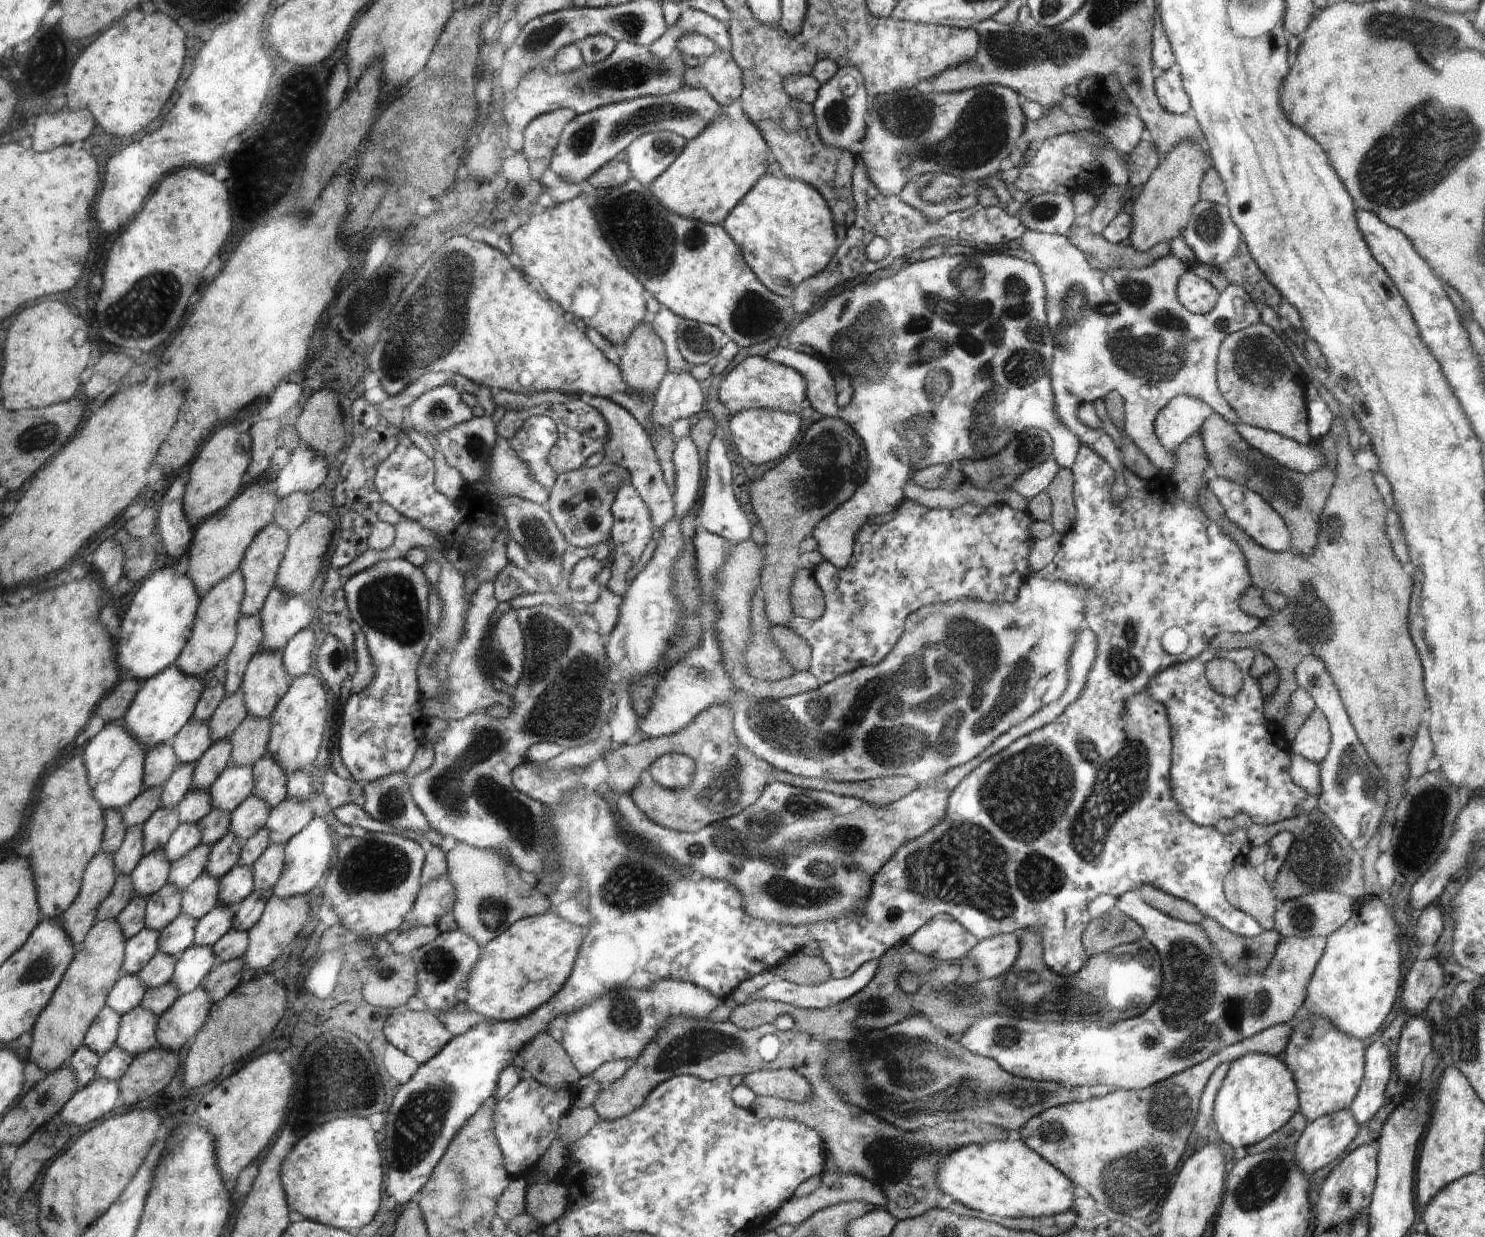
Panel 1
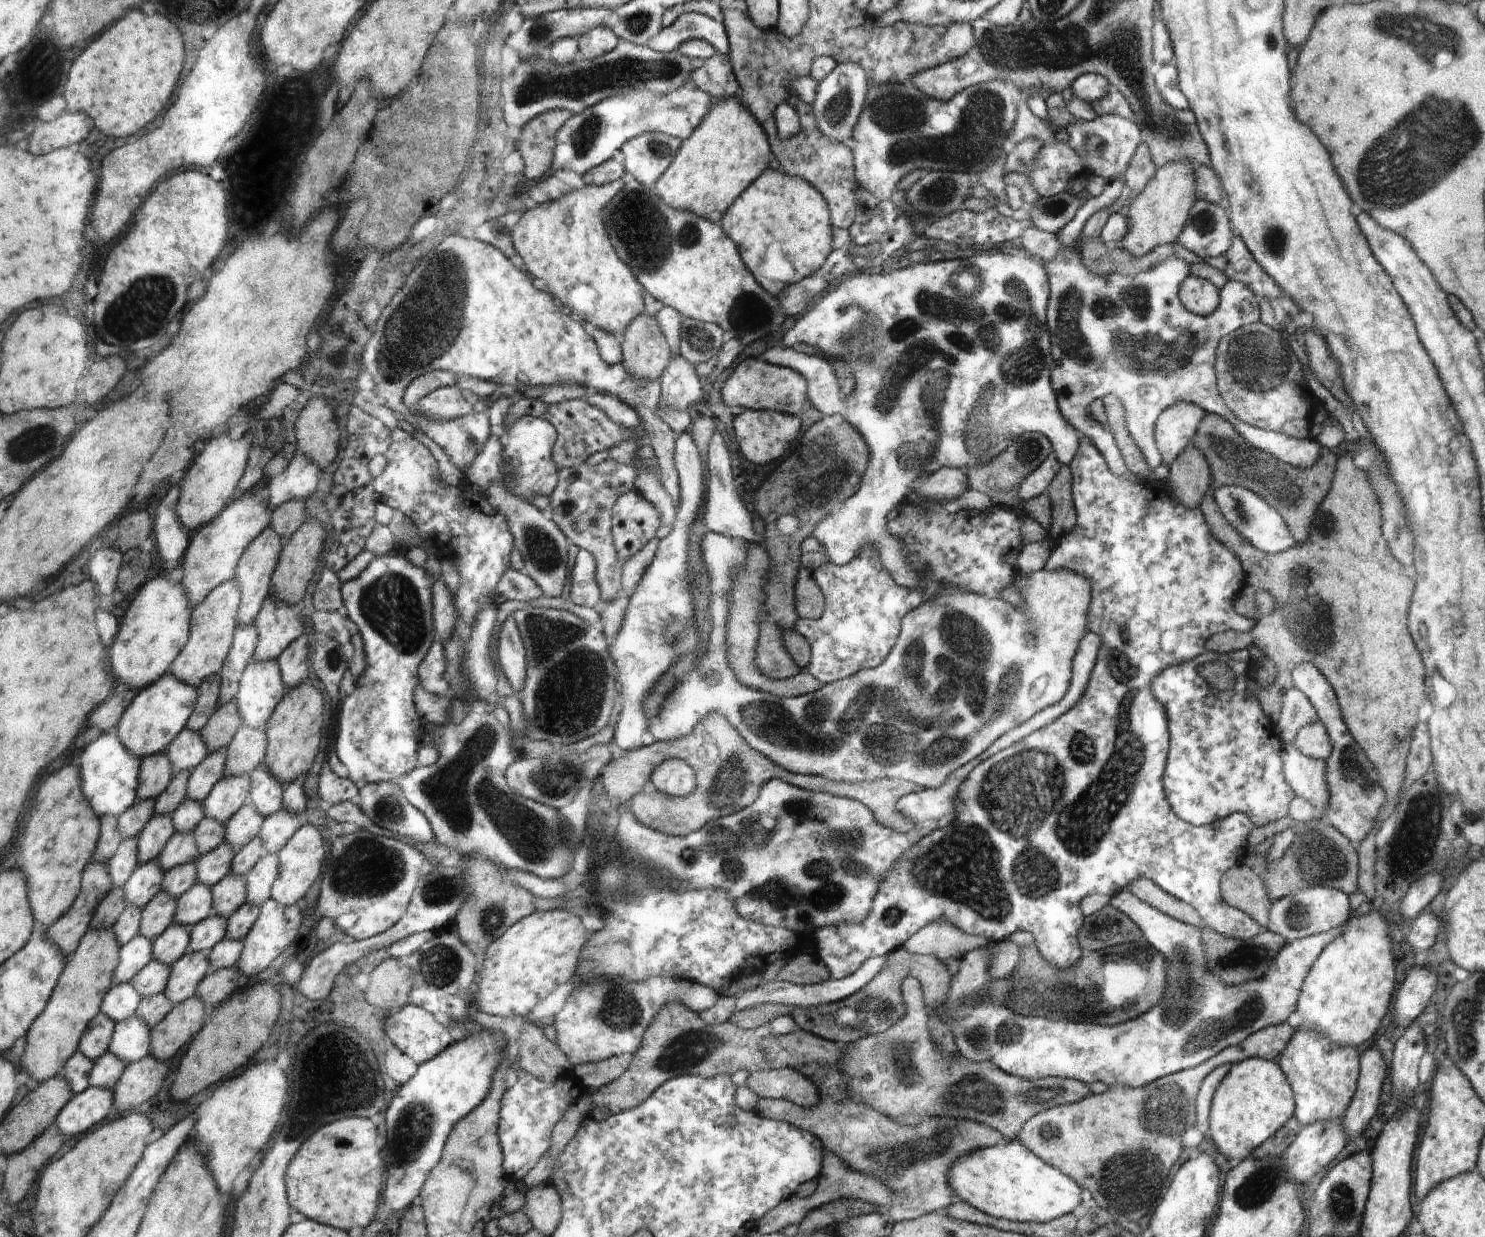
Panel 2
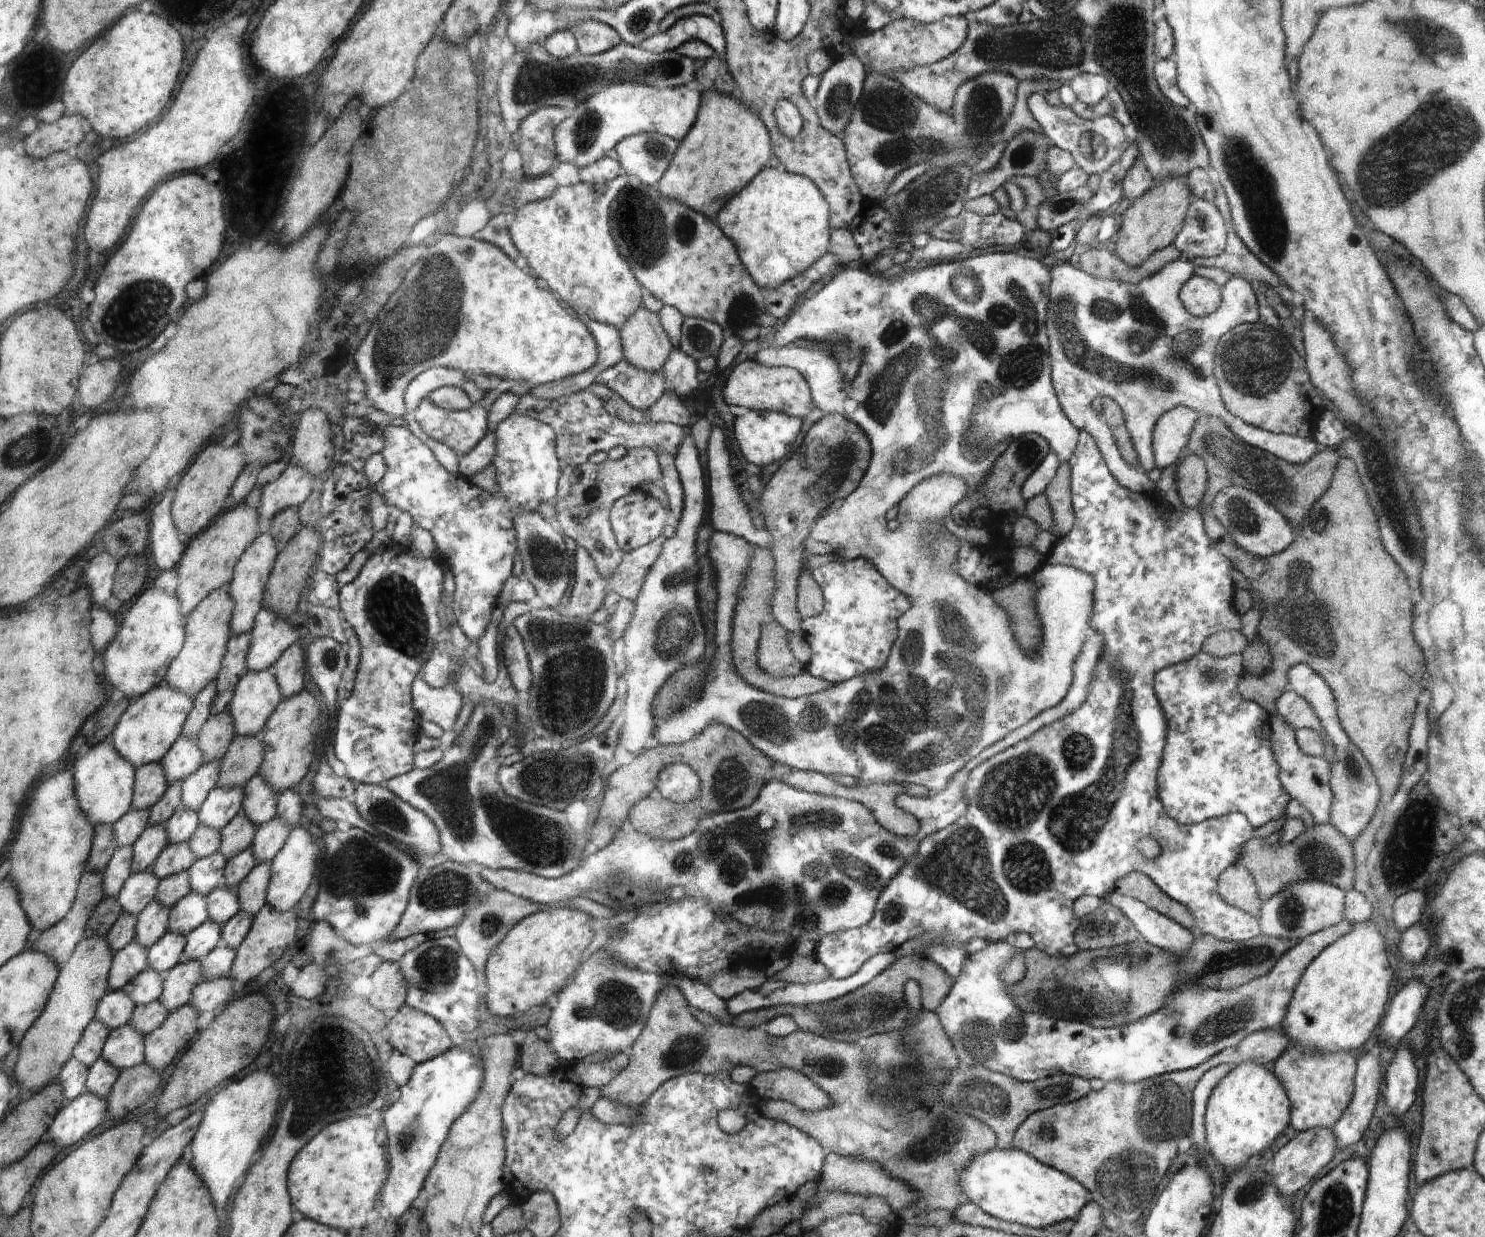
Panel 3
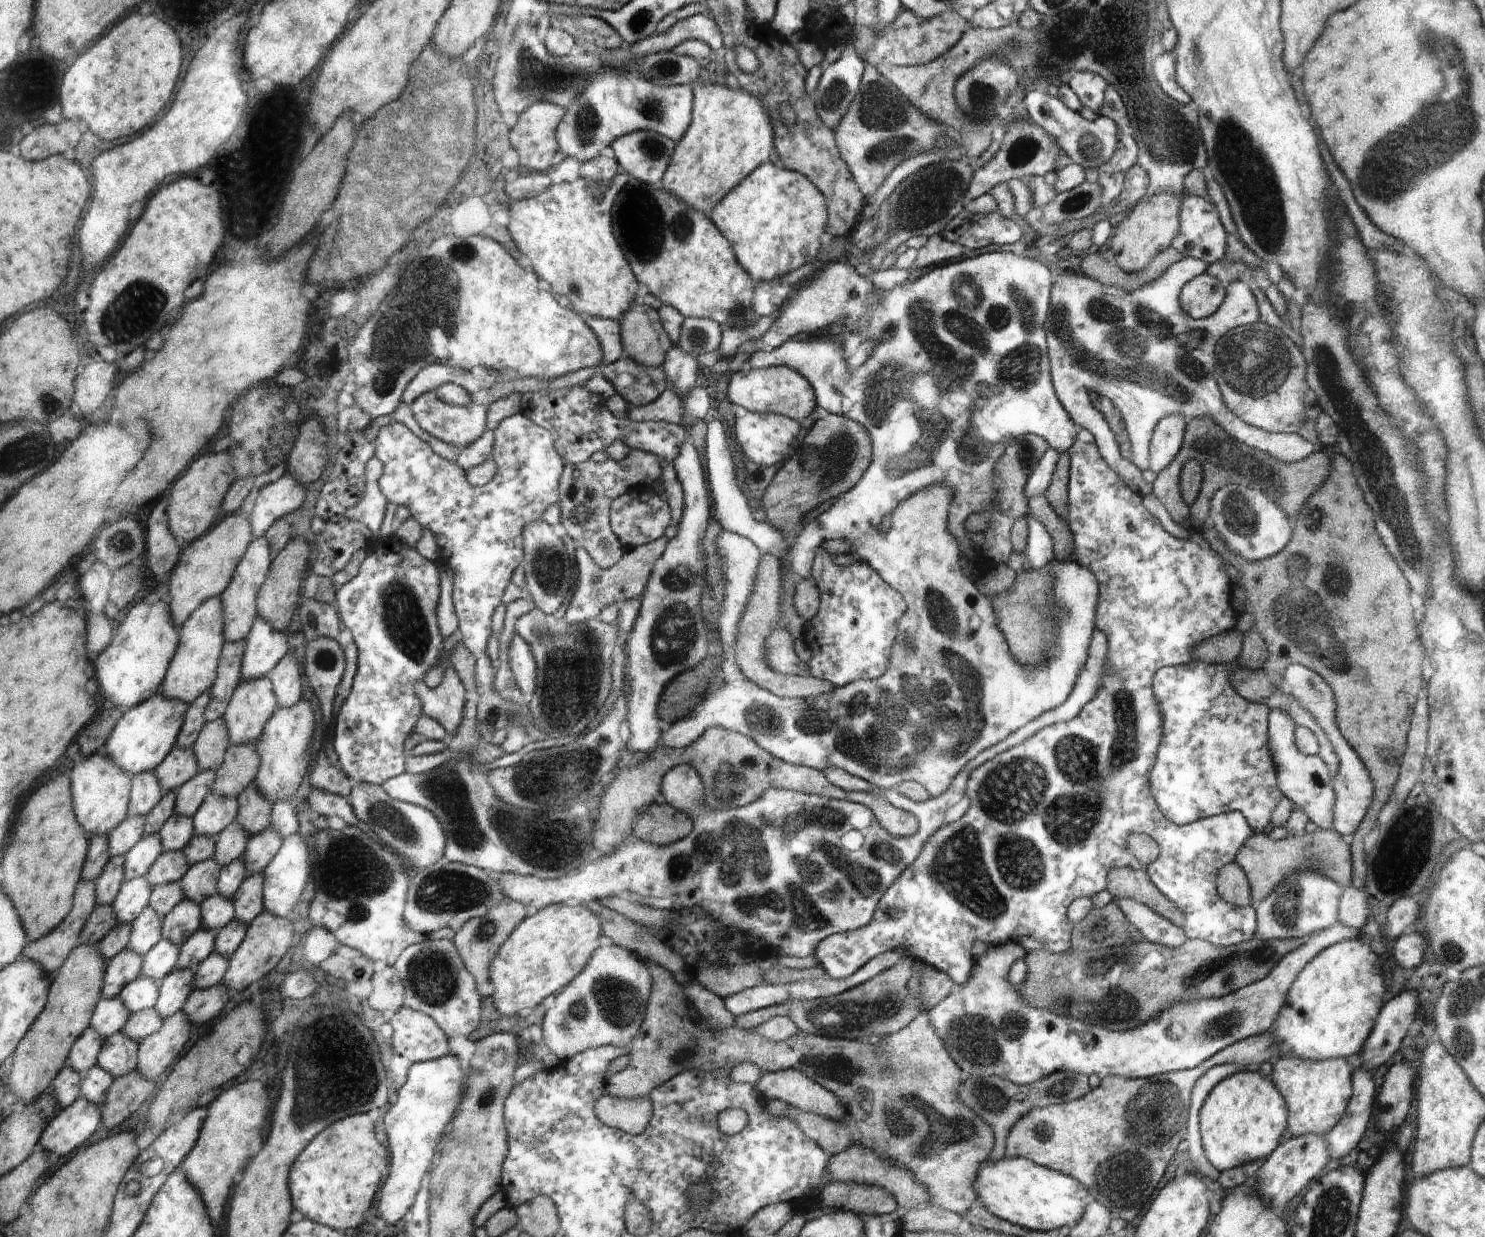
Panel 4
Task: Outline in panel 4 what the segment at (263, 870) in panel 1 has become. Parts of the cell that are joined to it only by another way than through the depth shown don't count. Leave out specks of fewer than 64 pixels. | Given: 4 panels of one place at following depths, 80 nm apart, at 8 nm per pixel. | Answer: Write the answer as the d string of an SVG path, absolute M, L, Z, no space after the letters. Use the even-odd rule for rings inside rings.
M252 873L234 892L232 899L235 918L240 922L249 925L256 916L264 911L262 882L262 873Z

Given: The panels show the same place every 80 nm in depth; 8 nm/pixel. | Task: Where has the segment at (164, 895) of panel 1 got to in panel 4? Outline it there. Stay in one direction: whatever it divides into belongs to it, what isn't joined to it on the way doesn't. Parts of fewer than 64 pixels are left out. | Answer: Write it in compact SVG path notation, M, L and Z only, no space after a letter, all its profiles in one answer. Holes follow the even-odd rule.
M146 907L136 920L131 922L126 950L136 952L138 956L146 955L146 952L161 940L164 917L165 915L158 914L152 907Z

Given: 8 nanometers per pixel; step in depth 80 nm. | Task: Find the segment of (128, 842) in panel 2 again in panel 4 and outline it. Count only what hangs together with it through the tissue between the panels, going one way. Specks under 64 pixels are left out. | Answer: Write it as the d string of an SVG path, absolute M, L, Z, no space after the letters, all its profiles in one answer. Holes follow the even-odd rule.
M125 855L109 858L102 874L95 880L98 905L111 905L123 883Z

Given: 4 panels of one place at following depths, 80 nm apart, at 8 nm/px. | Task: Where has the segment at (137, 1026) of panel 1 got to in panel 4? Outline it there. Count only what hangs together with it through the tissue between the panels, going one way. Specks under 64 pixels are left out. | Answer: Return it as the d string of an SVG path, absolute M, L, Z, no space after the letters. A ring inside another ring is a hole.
M121 1032L105 1038L98 1054L97 1064L114 1078L126 1076L137 1069L138 1044Z

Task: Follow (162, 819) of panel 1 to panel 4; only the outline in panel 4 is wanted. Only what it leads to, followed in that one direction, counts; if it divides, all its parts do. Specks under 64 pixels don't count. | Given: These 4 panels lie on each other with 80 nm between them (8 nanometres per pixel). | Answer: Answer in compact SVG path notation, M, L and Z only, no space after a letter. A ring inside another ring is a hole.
M153 832L143 837L125 854L123 882L145 876L163 851L161 834Z

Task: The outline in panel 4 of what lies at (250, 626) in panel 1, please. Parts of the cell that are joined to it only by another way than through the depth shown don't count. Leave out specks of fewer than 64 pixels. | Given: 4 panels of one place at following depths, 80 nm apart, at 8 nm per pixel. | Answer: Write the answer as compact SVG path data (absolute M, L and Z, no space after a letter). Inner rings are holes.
M226 641L223 644L217 677L211 686L210 702L204 711L205 722L225 714L230 697L241 678L241 662L245 651L244 641Z

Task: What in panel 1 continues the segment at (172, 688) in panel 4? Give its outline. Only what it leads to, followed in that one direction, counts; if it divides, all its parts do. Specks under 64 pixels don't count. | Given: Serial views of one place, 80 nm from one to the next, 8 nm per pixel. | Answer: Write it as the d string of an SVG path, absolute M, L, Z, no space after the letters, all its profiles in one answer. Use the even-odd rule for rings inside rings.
M240 568L202 596L196 614L196 628L193 629L188 644L182 649L181 656L177 658L176 664L182 670L202 676L224 660L236 642L237 622L244 596L245 577Z

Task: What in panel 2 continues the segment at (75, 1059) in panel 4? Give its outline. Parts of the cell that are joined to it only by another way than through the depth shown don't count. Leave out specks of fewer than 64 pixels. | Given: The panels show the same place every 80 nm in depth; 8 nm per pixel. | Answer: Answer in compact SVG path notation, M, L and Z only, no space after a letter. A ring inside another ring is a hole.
M98 1014L89 1022L82 1035L80 1051L93 1062L109 1050L109 1044L115 1029L115 1022L106 1015Z

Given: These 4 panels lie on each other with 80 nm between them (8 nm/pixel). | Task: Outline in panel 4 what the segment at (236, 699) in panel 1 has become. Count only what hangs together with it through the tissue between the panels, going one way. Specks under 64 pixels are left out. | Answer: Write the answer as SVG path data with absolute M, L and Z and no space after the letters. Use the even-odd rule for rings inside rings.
M218 717L206 722L192 746L199 772L206 769L217 770L231 743L227 722L224 718Z

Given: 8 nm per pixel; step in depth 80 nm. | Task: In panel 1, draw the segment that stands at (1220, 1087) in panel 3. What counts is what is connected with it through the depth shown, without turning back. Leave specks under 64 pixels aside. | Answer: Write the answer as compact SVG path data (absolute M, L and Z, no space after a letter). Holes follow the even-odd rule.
M1250 1053L1230 1063L1226 1078L1222 1081L1215 1096L1213 1120L1220 1136L1234 1150L1238 1147L1248 1148L1260 1139L1271 1135L1284 1126L1299 1111L1298 1089L1288 1065L1282 1056L1264 1053Z

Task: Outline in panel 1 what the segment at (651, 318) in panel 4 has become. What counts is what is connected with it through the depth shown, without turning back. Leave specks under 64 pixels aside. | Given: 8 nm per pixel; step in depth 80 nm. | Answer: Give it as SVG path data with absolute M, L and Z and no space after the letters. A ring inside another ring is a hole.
M650 321L638 325L636 329L630 333L624 346L620 348L619 366L624 380L628 382L628 386L632 388L638 395L650 397L658 388L665 374L668 373L668 358L665 350L665 343L662 338L656 334L654 326Z

